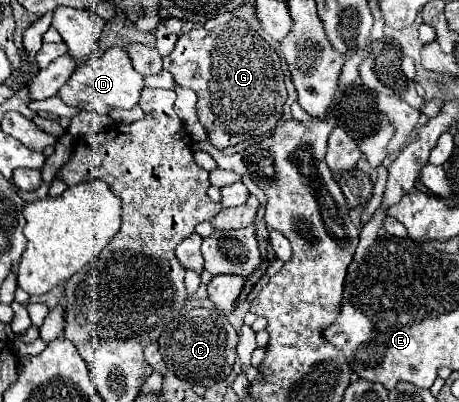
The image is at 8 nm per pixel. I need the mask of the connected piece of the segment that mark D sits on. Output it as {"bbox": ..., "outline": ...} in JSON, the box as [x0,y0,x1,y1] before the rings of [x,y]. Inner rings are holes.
{"bbox":[59,48,143,114],"outline":[[[109,48],[97,60],[85,62],[73,70],[67,84],[59,90],[59,98],[67,106],[79,106],[89,112],[109,114],[113,108],[133,108],[143,90],[143,76],[133,68],[123,48]]]}

